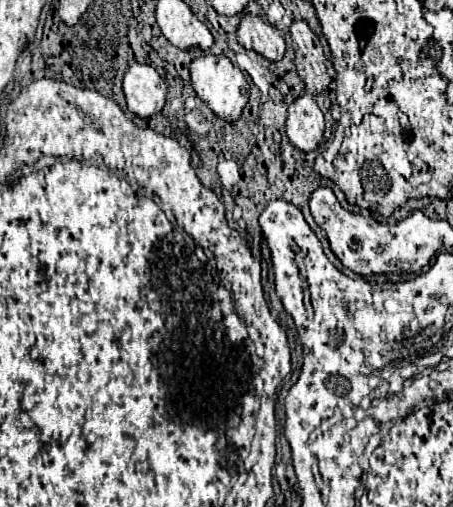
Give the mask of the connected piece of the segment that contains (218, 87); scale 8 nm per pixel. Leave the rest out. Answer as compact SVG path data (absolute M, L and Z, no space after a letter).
M207 54L203 58L197 58L191 62L191 84L197 92L197 96L213 110L215 116L227 120L227 122L237 122L241 118L241 112L247 104L249 98L249 78L231 64L227 56L213 56Z

